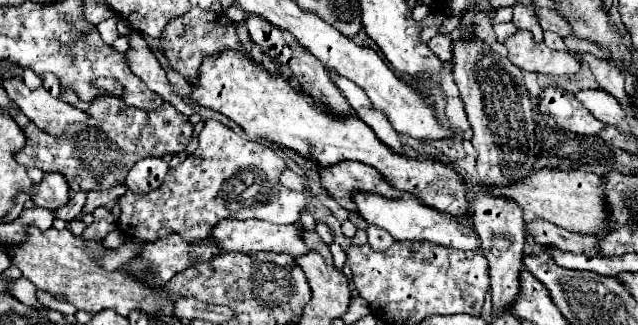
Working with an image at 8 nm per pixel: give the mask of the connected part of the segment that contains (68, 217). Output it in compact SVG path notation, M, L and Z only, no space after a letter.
M86 191L72 192L72 199L69 200L69 203L65 207L56 210L56 218L66 222L71 221L81 212L86 198Z

